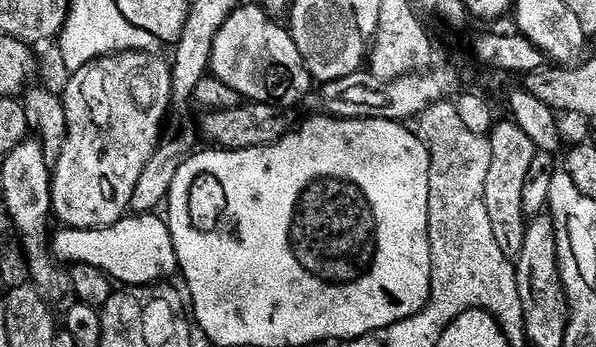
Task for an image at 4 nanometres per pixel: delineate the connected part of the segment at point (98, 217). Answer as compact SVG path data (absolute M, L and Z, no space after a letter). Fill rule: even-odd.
M121 51L93 59L82 69L71 72L69 79L72 80L62 90L68 138L50 175L52 215L60 218L65 228L77 227L85 231L109 227L129 214L134 185L162 137L160 126L172 107L172 69L169 60L159 59L156 53Z

